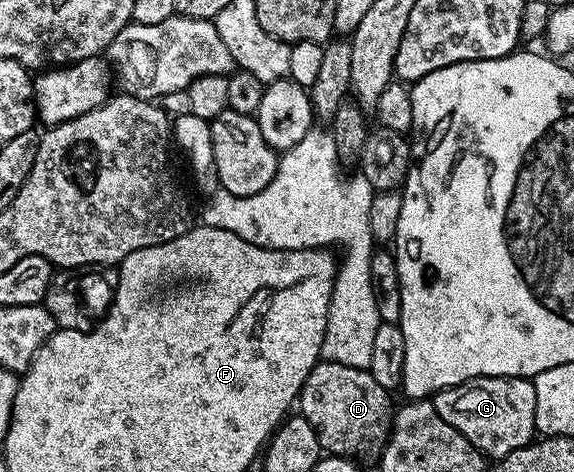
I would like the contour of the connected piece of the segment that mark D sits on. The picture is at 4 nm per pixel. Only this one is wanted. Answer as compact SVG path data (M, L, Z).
M320 361L309 373L309 377L305 377L303 387L299 390L297 411L305 421L309 421L309 425L313 425L319 446L324 452L346 456L348 453L355 453L351 451L359 451L362 447L369 446L374 439L384 438L393 415L391 398L384 387L373 381L370 371L362 367L346 367L340 363Z

